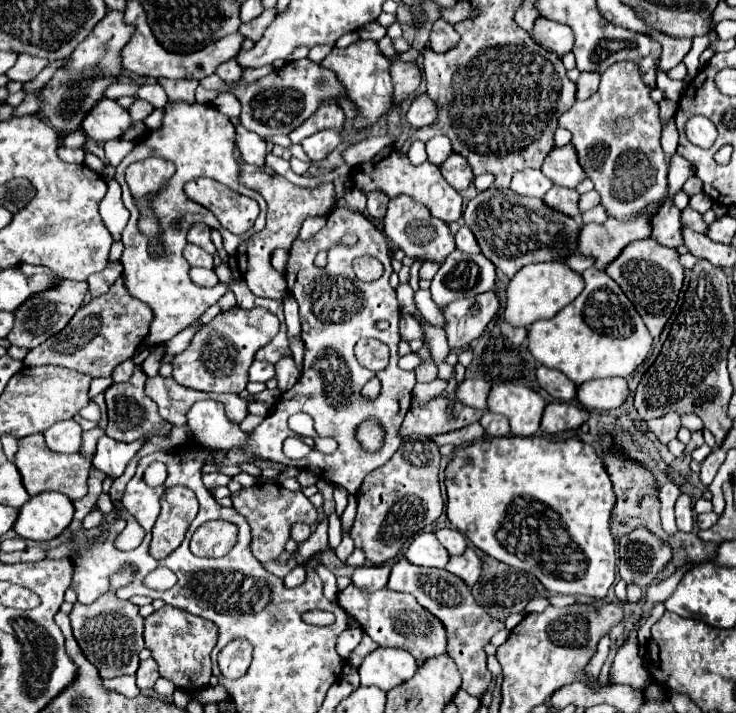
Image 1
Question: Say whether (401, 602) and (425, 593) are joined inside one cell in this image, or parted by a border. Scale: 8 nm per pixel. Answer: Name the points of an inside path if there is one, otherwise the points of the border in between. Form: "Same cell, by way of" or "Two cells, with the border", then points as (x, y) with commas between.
Two cells, with the border (387, 588), (392, 591), (412, 594), (428, 613), (435, 615), (436, 619), (440, 620), (440, 623), (442, 623), (446, 630), (447, 654)

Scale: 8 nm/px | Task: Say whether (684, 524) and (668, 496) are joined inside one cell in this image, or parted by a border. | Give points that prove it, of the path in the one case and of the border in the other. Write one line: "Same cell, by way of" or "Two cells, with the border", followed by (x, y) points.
Two cells, with the border (679, 530), (675, 522), (675, 504), (678, 500), (678, 497), (682, 493)

